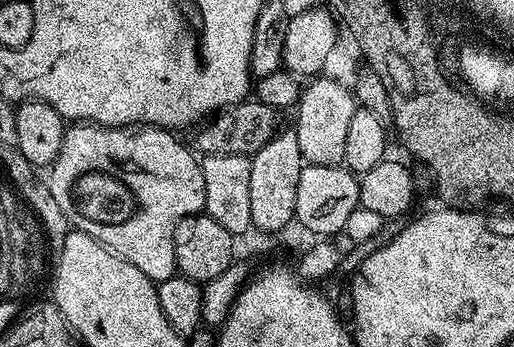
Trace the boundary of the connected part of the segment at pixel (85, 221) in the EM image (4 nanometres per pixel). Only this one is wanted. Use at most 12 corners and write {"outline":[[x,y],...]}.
{"outline":[[76,122],[46,183],[75,231],[153,282],[205,211],[167,128]]}

